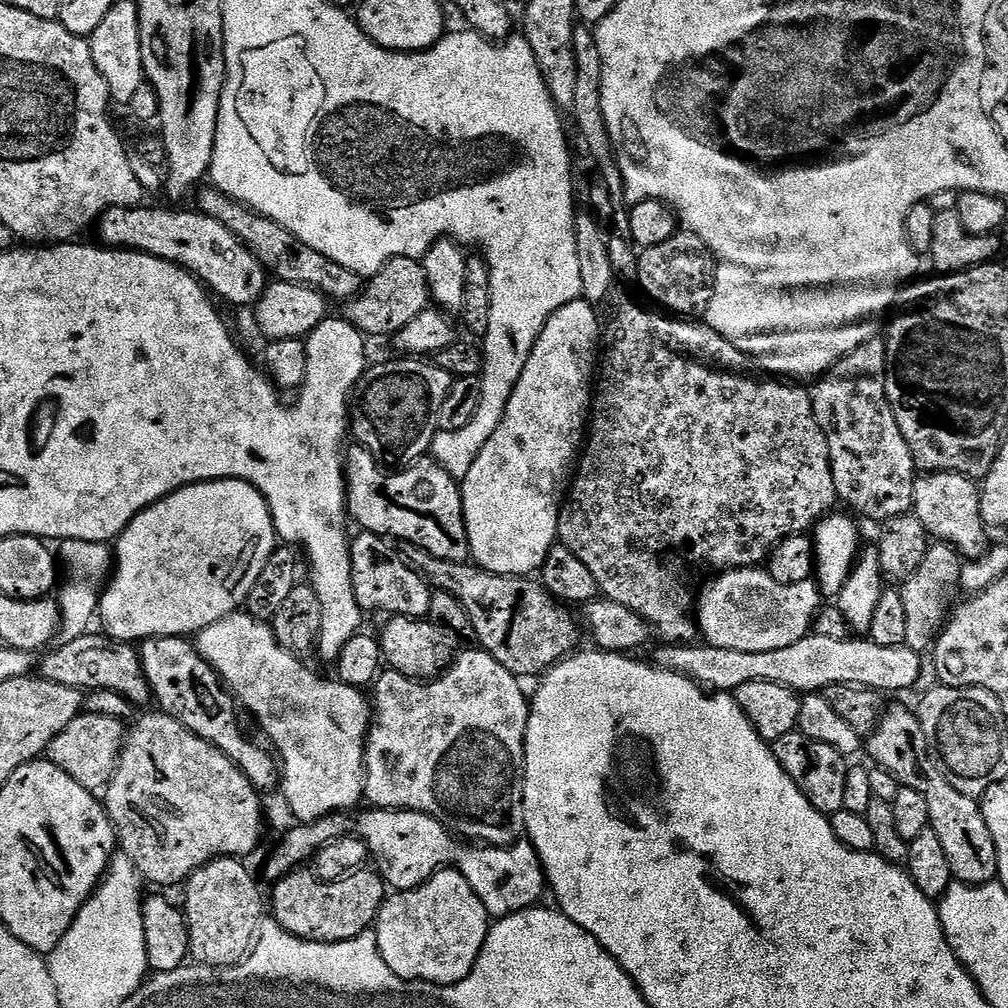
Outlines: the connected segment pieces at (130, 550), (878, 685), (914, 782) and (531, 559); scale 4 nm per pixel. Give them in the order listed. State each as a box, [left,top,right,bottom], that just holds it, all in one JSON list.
[[99,480,278,642],[658,634,924,694],[866,704,998,886],[460,298,602,577]]

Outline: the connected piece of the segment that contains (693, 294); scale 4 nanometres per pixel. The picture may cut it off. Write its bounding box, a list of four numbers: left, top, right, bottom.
[638,234,717,317]

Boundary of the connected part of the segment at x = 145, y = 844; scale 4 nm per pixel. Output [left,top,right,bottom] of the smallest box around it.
[102,711,264,885]

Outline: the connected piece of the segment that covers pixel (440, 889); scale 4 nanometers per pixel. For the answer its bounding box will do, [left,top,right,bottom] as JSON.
[374,868,489,987]

